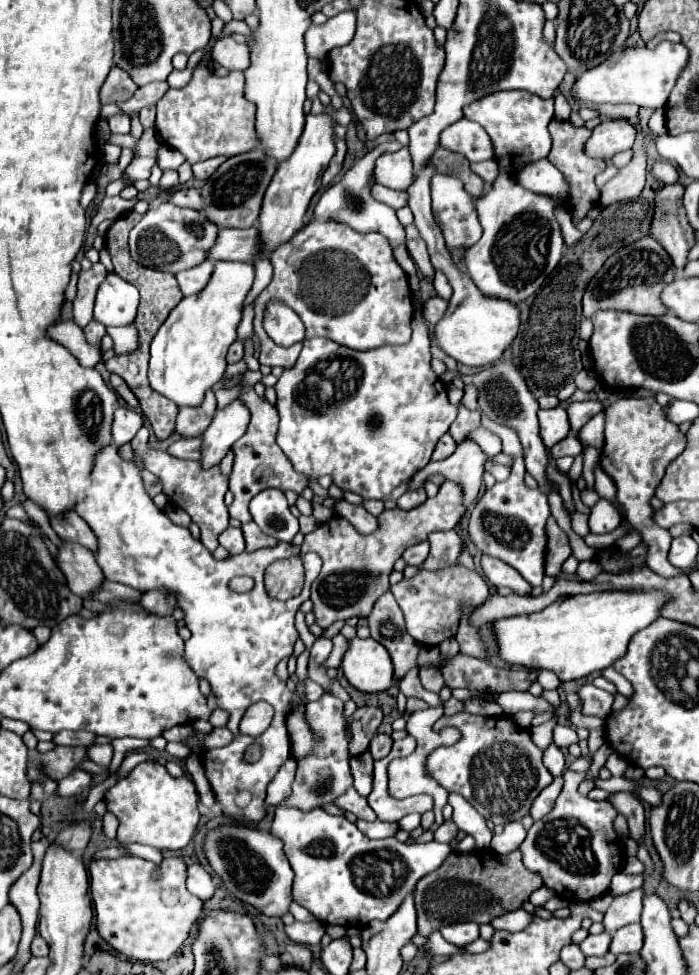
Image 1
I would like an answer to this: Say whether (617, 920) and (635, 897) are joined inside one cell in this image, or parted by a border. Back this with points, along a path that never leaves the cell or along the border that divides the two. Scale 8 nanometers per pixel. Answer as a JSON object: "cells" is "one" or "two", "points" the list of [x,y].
{"cells":"one","points":[[626,909]]}

